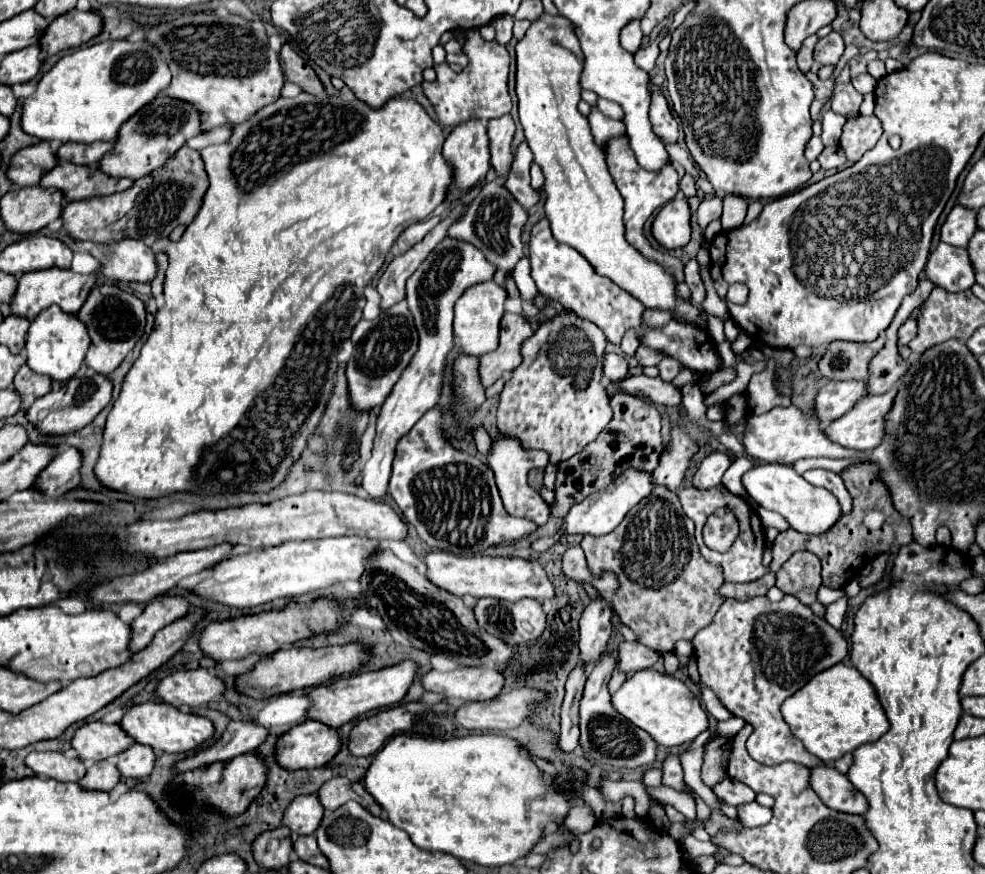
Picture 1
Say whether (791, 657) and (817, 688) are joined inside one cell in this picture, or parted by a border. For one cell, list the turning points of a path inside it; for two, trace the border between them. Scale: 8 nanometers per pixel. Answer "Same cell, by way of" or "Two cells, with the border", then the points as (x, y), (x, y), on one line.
Two cells, with the border (781, 707), (789, 696), (803, 688), (819, 672), (823, 672), (823, 670), (835, 666), (835, 664), (845, 662)

